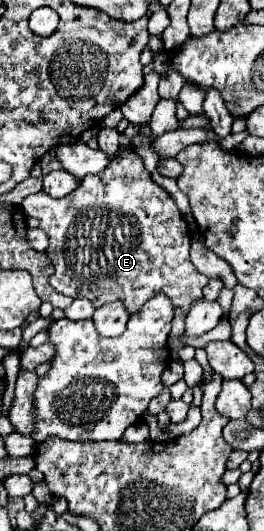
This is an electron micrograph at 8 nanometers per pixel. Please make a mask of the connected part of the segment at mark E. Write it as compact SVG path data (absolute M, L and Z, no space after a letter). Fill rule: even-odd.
M123 154L101 174L89 174L85 180L81 180L77 190L73 190L73 194L67 194L65 198L49 198L49 194L41 190L27 196L21 202L21 208L27 216L37 218L39 228L47 232L49 246L45 254L55 266L49 282L57 292L65 296L89 298L95 308L119 298L125 302L129 314L135 314L155 292L165 292L171 298L173 306L181 306L183 310L189 310L189 304L203 296L201 290L209 282L209 278L203 276L189 260L191 238L187 222L181 218L181 212L175 206L173 198L153 182L139 154Z

